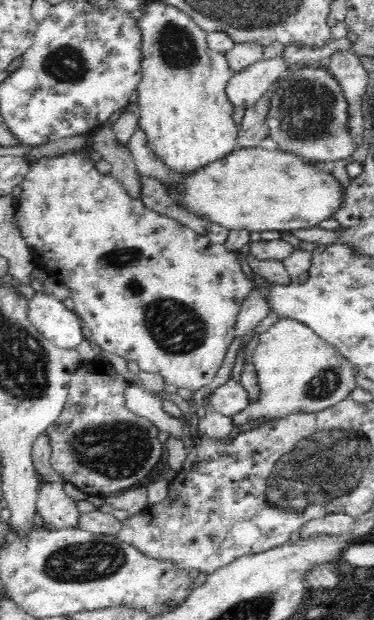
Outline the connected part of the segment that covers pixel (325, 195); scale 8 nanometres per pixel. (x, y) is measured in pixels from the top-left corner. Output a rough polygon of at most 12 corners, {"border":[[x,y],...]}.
{"border":[[236,148],[174,198],[229,230],[291,232],[347,190],[279,148]]}

